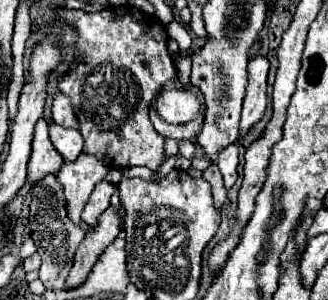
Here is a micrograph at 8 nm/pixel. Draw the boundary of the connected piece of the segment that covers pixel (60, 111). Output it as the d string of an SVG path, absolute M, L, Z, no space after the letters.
M62 91L54 93L52 119L54 119L54 123L58 123L62 127L74 127L74 129L78 129L78 121L76 121L74 109L70 105L70 99L66 99L66 95Z

